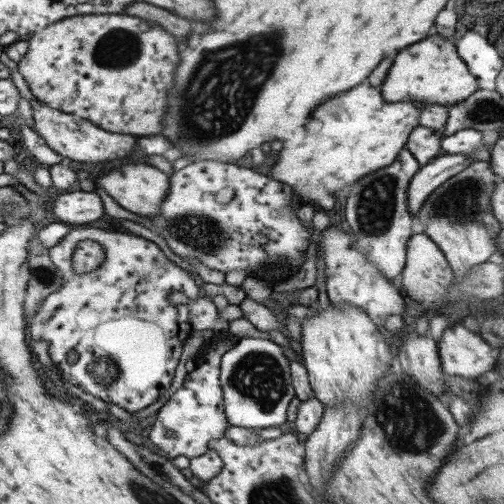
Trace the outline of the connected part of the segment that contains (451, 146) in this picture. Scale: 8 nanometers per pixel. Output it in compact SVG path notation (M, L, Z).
M460 129L439 139L443 154L465 154L476 161L490 161L490 151L483 145L482 133L474 129Z

